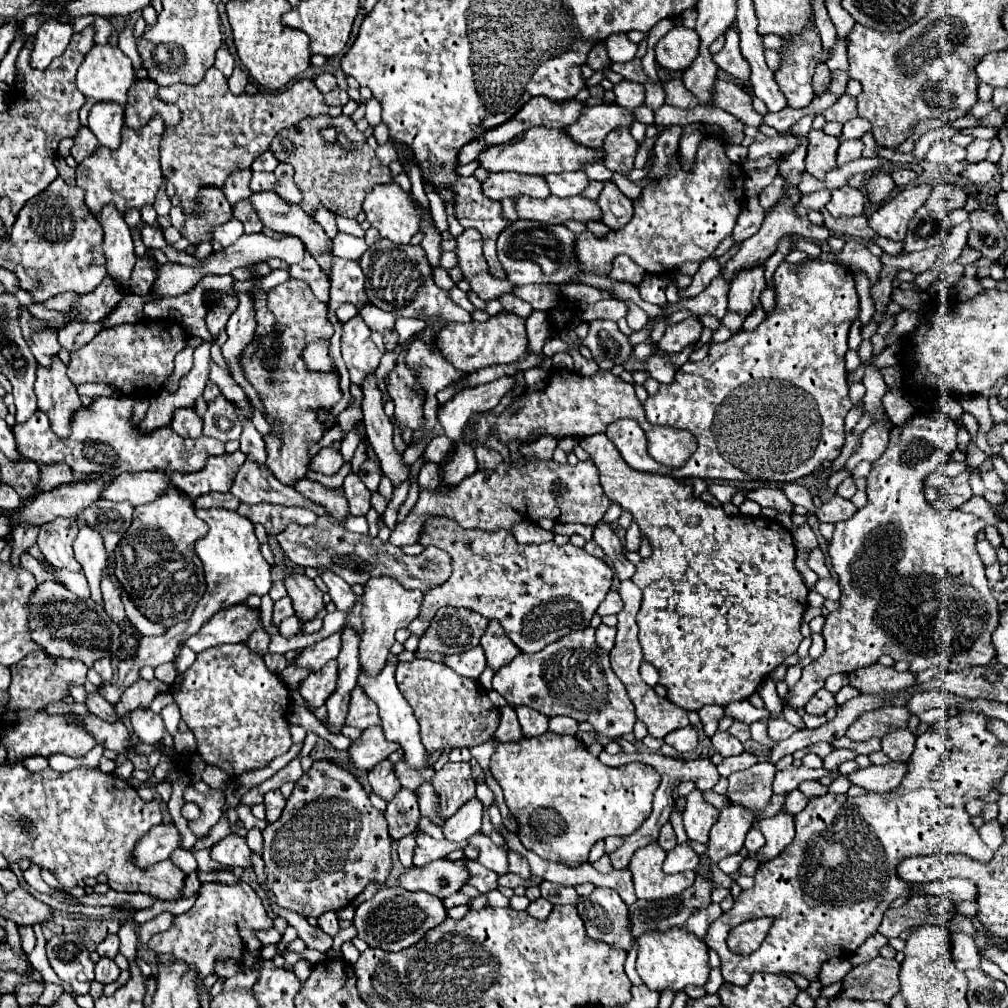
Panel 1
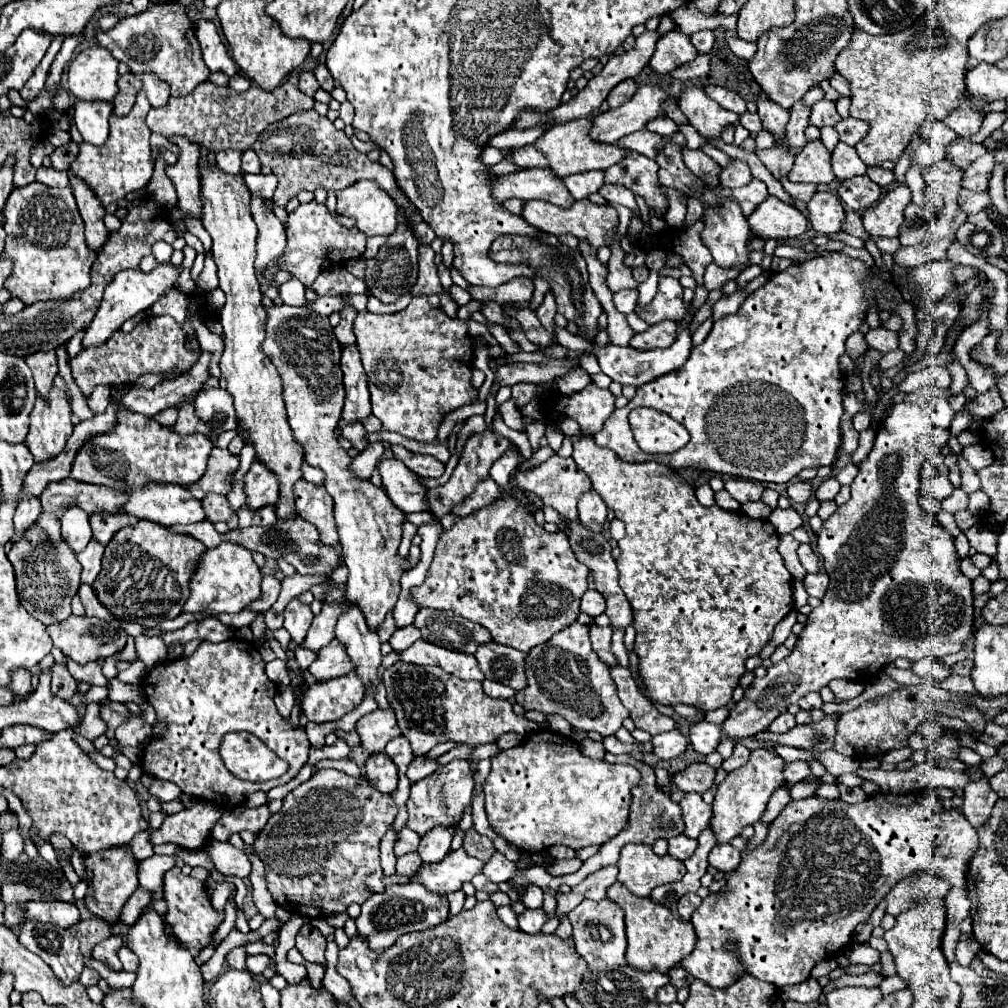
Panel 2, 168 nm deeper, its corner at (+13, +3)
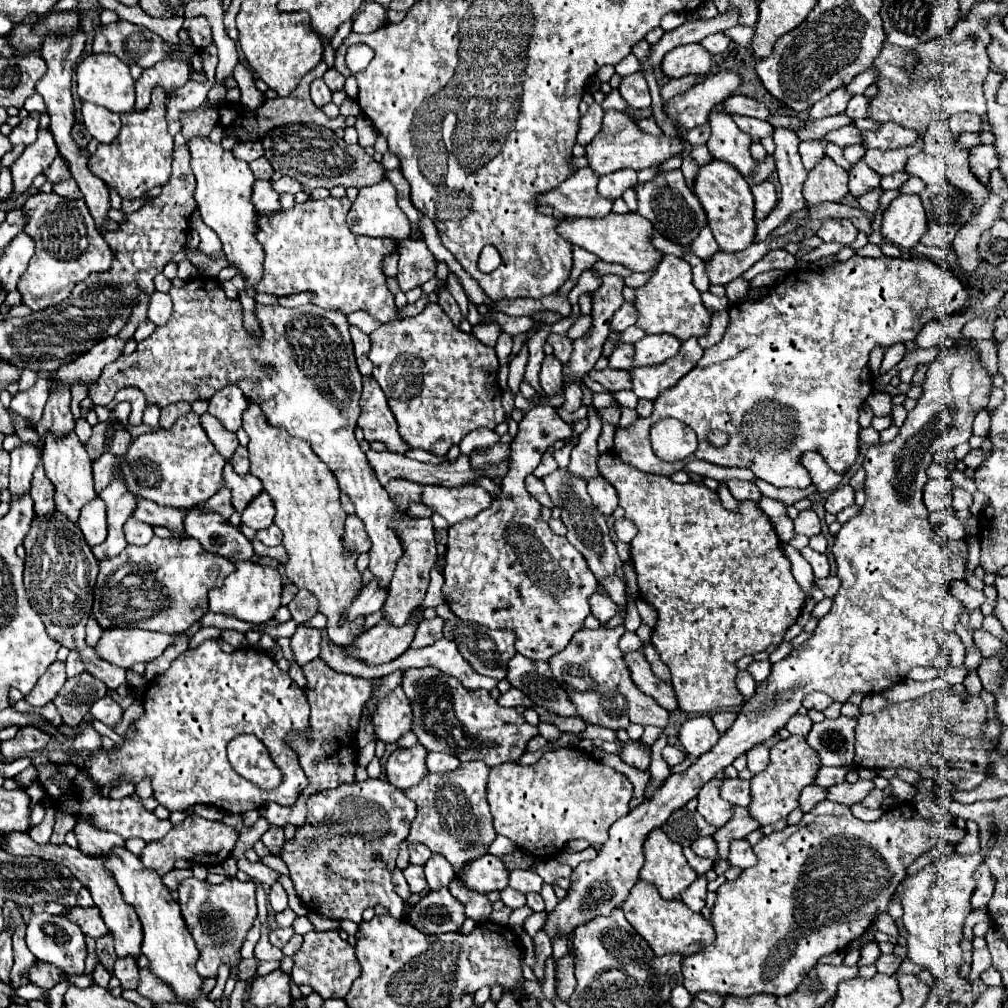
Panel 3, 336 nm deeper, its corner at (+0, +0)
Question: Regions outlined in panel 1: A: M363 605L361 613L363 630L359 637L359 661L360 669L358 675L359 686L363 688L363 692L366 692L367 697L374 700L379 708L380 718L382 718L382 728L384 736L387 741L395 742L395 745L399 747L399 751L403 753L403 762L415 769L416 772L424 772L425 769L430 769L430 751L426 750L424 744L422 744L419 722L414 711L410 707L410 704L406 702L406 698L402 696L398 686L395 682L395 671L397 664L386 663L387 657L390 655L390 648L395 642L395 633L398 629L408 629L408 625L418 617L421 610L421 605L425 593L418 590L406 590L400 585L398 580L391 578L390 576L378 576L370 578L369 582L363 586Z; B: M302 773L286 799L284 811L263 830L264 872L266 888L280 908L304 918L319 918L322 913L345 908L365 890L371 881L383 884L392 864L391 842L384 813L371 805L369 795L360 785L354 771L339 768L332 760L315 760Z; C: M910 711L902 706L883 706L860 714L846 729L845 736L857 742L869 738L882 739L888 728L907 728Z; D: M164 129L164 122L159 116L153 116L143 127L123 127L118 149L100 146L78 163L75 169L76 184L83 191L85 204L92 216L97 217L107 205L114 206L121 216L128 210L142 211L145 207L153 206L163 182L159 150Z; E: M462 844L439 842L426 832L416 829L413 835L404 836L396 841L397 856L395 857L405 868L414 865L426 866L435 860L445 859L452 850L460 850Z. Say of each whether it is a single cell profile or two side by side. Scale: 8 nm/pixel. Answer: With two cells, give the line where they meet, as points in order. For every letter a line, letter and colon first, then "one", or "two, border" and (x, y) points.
A: two, border (387, 663), (373, 677), (367, 676), (361, 670)
B: one
C: one
D: one
E: two, border (413, 835), (416, 844), (411, 858), (413, 864)

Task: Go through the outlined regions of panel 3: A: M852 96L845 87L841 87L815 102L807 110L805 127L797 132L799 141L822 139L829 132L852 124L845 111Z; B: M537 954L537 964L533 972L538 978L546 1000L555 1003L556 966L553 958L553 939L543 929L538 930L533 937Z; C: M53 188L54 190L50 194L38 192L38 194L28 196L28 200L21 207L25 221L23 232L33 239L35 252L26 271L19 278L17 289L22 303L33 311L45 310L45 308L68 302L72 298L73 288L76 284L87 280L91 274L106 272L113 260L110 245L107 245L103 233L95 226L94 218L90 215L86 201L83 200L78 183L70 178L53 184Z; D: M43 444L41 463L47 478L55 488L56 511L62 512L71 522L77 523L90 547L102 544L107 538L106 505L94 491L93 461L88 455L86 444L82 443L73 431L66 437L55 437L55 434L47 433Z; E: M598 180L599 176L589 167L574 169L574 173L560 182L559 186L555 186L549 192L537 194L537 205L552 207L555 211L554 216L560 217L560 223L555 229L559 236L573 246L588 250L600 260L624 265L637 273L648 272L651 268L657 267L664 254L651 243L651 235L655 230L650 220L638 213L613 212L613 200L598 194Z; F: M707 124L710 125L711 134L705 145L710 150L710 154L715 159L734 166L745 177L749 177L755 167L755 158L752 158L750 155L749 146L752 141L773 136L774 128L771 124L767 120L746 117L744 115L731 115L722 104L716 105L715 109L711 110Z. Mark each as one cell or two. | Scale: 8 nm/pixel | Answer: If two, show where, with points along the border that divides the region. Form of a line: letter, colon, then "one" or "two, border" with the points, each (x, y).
A: two, border (844, 111), (814, 120), (805, 118)
B: two, border (552, 955), (544, 961), (544, 976), (540, 984)
C: two, border (52, 191), (64, 197), (82, 199)
D: two, border (97, 495), (79, 510), (77, 522)
E: two, border (611, 211), (602, 217), (569, 218), (563, 216), (560, 218)
F: two, border (733, 115), (732, 120), (735, 124), (753, 140)

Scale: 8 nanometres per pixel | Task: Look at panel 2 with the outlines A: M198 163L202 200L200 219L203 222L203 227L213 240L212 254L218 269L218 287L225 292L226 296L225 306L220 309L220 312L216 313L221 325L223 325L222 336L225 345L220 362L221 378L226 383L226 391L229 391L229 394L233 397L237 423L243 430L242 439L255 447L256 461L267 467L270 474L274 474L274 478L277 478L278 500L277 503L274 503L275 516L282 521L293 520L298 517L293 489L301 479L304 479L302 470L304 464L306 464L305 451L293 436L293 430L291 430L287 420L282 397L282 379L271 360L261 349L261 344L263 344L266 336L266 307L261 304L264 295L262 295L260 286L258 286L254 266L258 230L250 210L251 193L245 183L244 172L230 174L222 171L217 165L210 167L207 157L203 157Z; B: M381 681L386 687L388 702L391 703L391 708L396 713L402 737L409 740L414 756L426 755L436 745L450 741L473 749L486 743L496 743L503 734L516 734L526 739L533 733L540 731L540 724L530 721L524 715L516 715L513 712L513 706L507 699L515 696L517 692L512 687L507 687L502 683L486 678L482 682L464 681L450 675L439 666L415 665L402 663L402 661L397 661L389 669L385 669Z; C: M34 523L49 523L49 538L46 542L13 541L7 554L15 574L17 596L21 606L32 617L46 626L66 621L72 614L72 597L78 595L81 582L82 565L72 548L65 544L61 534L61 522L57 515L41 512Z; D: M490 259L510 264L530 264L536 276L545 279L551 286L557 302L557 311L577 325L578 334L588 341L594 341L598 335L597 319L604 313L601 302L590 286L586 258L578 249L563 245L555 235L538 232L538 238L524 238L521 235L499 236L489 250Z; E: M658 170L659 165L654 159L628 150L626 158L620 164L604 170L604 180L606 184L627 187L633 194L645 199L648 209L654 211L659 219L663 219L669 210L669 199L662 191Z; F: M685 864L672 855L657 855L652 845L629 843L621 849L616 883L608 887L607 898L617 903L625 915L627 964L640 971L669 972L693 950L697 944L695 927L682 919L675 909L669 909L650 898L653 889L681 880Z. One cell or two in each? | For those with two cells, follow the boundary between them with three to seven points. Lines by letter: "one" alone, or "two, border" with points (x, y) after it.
A: one
B: two, border (481, 682), (480, 685), (487, 694), (494, 698), (501, 697), (506, 700)
C: one
D: one
E: one
F: two, border (617, 880), (634, 894), (649, 898)

